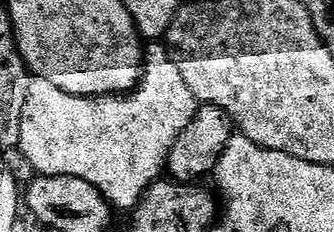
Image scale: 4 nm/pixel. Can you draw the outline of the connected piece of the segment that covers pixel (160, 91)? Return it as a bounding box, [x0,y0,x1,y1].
[20,41,199,213]

